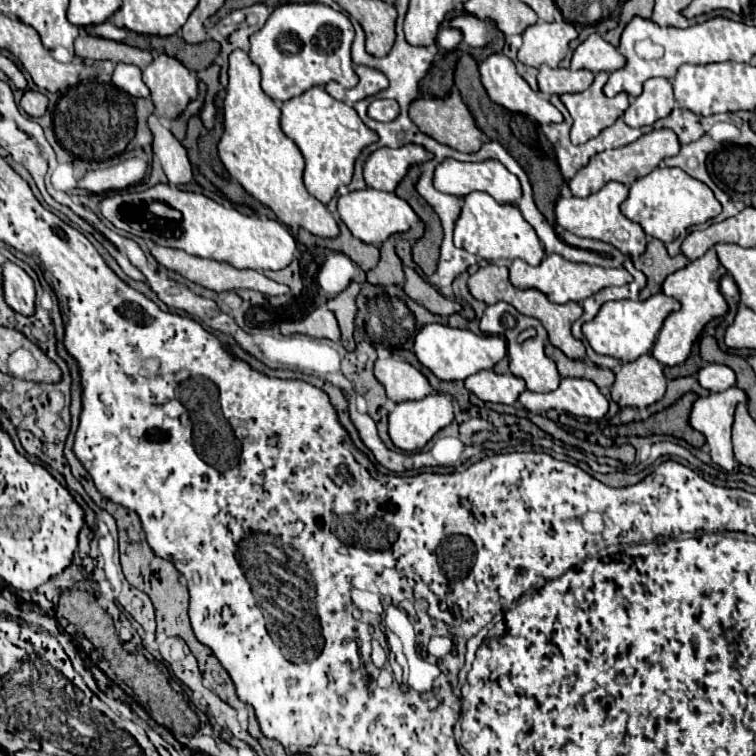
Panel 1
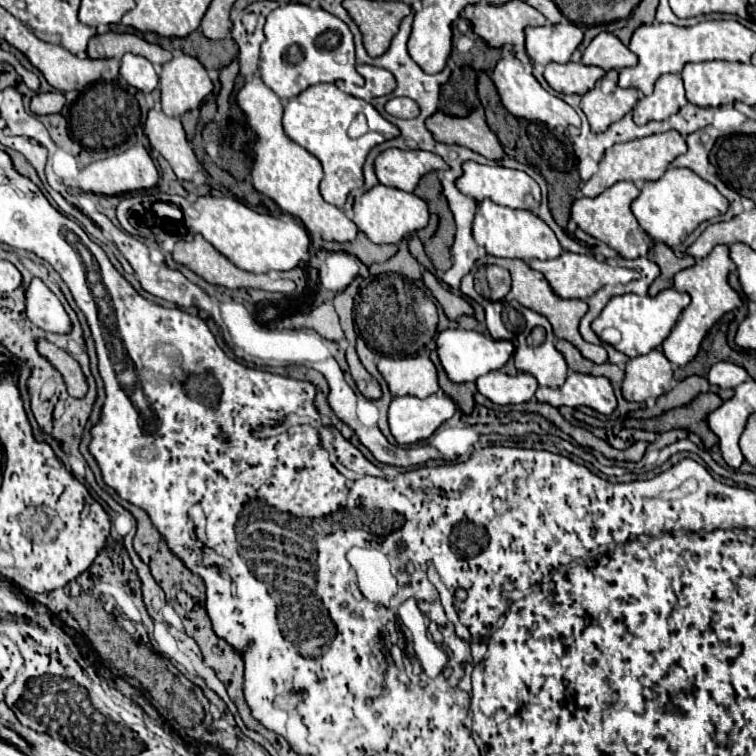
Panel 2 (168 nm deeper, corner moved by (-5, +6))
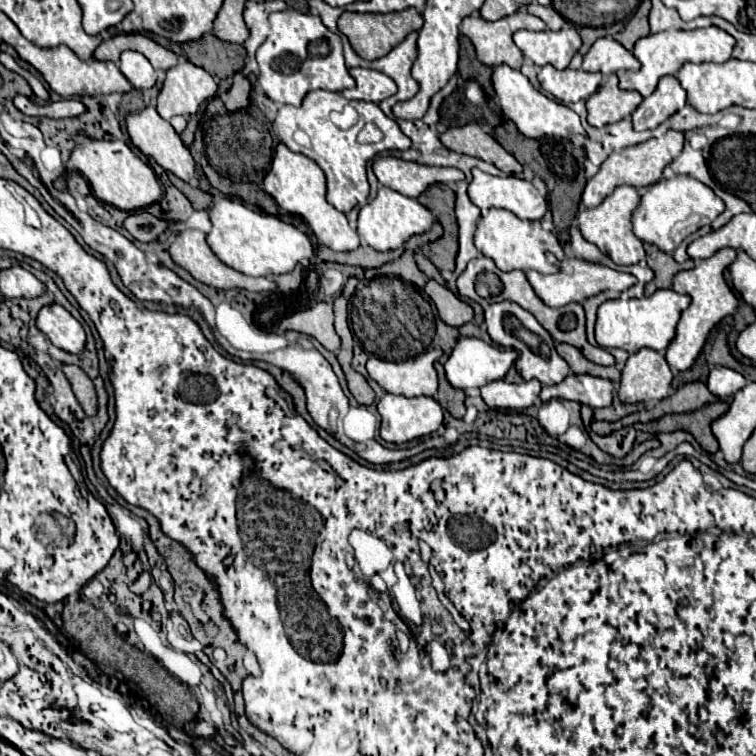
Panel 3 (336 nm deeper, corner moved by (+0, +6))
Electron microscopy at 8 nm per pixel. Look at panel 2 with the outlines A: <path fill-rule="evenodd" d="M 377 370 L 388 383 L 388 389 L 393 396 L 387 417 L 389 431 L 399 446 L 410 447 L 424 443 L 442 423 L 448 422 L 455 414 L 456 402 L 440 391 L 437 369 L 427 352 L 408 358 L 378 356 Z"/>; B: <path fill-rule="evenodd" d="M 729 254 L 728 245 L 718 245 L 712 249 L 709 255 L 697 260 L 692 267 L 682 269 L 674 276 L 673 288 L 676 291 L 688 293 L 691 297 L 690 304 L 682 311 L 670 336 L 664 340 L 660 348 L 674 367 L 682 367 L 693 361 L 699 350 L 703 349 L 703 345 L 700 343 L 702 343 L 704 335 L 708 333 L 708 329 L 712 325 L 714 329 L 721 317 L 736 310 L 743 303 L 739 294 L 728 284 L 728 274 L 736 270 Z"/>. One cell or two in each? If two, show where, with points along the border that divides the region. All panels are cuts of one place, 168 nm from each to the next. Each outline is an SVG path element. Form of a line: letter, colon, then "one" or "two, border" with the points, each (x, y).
A: two, border (439, 391), (428, 394), (423, 398), (409, 394), (393, 396)
B: one

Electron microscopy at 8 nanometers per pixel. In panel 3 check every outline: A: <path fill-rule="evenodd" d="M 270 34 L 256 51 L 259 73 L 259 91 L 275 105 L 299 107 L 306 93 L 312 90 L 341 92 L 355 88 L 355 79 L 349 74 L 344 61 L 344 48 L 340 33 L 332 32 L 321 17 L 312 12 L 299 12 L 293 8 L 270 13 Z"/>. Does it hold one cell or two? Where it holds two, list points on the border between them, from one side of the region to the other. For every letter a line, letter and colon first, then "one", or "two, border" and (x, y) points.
A: one

